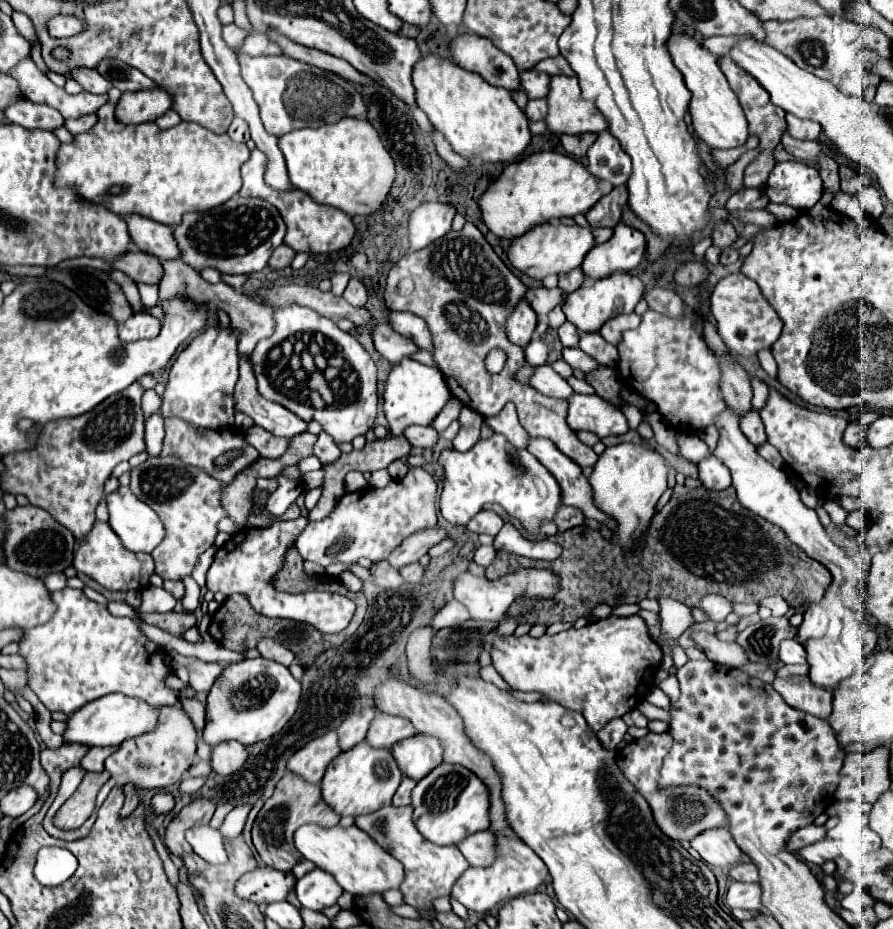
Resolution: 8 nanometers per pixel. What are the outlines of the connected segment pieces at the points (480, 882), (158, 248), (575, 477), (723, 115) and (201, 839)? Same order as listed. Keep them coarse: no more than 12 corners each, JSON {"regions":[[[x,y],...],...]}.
{"regions":[[[495,833],[495,861],[451,891],[469,911],[535,893],[549,875],[521,839]],[[141,215],[125,219],[133,245],[161,261],[179,259],[173,229]],[[543,437],[529,439],[533,453],[563,487],[565,505],[615,529],[595,507],[581,467]],[[693,37],[669,53],[693,93],[695,133],[737,149],[749,123],[715,55]],[[209,825],[187,831],[193,851],[211,865],[227,861],[223,835]]]}

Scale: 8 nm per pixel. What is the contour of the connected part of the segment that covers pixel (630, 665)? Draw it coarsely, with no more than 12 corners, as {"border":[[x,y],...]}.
{"border":[[639,615],[551,637],[489,637],[515,691],[597,733],[653,689]]}

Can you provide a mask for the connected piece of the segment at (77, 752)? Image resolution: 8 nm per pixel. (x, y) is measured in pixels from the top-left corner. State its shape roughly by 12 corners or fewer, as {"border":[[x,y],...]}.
{"border":[[63,743],[41,751],[41,765],[51,779],[51,805],[61,773],[81,765],[91,747]]}

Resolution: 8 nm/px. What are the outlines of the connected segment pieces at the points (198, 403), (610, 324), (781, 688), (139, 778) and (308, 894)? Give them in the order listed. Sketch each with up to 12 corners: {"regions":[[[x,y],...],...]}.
{"regions":[[[207,327],[177,357],[163,419],[235,421],[233,329]],[[637,313],[617,315],[601,327],[605,341],[617,345],[621,331],[641,323]],[[809,677],[775,679],[773,689],[797,711],[831,715],[831,693]],[[161,707],[153,733],[107,757],[113,787],[163,789],[193,763],[197,731],[181,707]],[[313,869],[297,879],[301,907],[323,911],[343,889],[333,875]]]}

